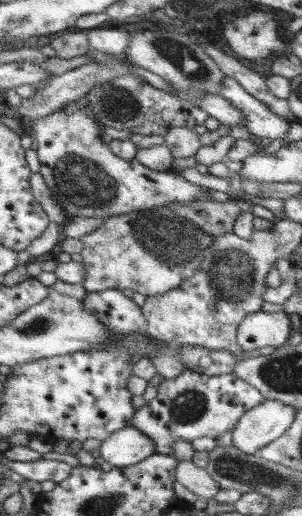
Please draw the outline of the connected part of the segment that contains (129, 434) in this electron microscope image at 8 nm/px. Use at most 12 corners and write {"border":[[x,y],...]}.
{"border":[[132,424],[100,448],[106,467],[136,465],[157,444]]}

